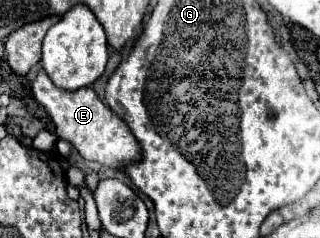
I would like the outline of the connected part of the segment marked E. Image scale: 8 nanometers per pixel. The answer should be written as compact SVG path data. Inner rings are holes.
M40 71L36 81L32 83L32 93L52 117L58 137L70 141L84 159L98 161L100 165L106 165L114 171L124 171L124 167L142 161L140 145L128 125L98 99L92 87L82 87L78 91L62 91L50 81L50 77L46 77L44 71Z

